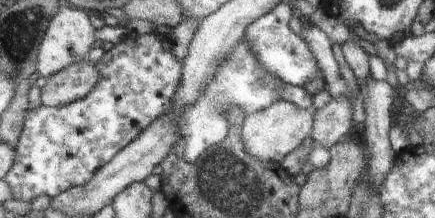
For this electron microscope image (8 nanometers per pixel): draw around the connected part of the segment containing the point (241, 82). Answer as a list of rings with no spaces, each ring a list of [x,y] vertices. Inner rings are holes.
[[[242,39],[235,49],[230,53],[224,64],[219,66],[218,71],[208,84],[201,90],[201,96],[194,104],[183,110],[179,118],[179,130],[181,139],[185,139],[183,158],[188,163],[194,163],[200,155],[209,147],[220,143],[227,136],[227,123],[223,119],[223,113],[230,106],[240,106],[246,111],[256,111],[268,107],[277,100],[275,88],[284,81],[271,76],[258,65]]]

